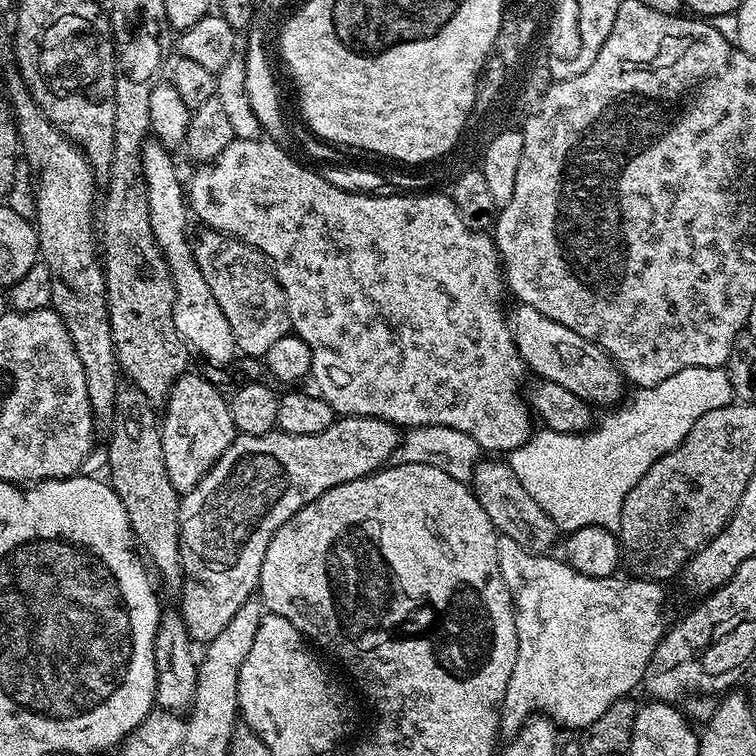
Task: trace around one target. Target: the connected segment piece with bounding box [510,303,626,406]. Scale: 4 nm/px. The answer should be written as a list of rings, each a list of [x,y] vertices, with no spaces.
[[[517,303],[515,307],[510,312],[510,323],[516,349],[520,351],[520,359],[531,371],[533,368],[537,372],[536,376],[541,381],[549,380],[564,386],[592,406],[612,406],[621,399],[619,396],[624,392],[626,380],[607,352],[603,352],[594,342],[582,338],[582,334],[574,334],[570,326],[562,326],[562,322],[546,318],[546,314],[534,310],[534,306]]]

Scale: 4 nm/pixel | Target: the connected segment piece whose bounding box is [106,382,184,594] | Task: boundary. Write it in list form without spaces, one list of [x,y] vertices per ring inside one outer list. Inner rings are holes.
[[[121,383],[116,390],[116,419],[110,425],[112,437],[106,443],[108,464],[106,476],[118,494],[128,515],[135,543],[144,547],[143,555],[155,575],[173,594],[184,587],[180,553],[181,493],[170,486],[166,462],[162,458],[162,438],[158,414],[153,404],[133,384]],[[156,412],[156,414],[155,414]],[[148,555],[148,556],[147,556]],[[152,564],[153,565],[152,565]]]

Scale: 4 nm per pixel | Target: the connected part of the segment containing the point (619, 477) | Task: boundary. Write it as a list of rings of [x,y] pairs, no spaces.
[[[724,368],[678,370],[678,374],[666,378],[666,382],[658,382],[658,386],[642,388],[633,393],[629,404],[621,403],[605,411],[608,413],[601,420],[599,417],[598,423],[589,431],[574,434],[540,430],[537,436],[535,433],[521,448],[515,448],[510,453],[510,463],[514,474],[518,474],[518,482],[522,482],[522,486],[526,486],[526,494],[530,494],[530,498],[534,498],[534,502],[546,510],[557,529],[570,533],[582,526],[612,528],[619,525],[622,502],[626,494],[634,490],[638,478],[642,478],[642,474],[646,474],[646,470],[650,470],[658,458],[678,447],[686,434],[690,434],[690,426],[694,426],[702,414],[718,410],[734,400],[731,378]]]

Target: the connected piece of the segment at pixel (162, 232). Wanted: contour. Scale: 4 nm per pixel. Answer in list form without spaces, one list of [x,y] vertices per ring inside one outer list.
[[[155,138],[145,140],[140,152],[146,194],[150,202],[150,226],[174,282],[174,326],[181,340],[195,355],[197,352],[198,355],[205,356],[212,364],[228,364],[232,355],[237,355],[238,352],[236,339],[230,330],[230,322],[226,322],[226,314],[222,314],[222,306],[218,306],[206,278],[202,278],[202,270],[198,270],[198,262],[192,253],[190,232],[188,236],[190,209],[186,188],[182,176],[180,180],[176,173],[176,164],[172,161],[171,154],[173,153]]]

